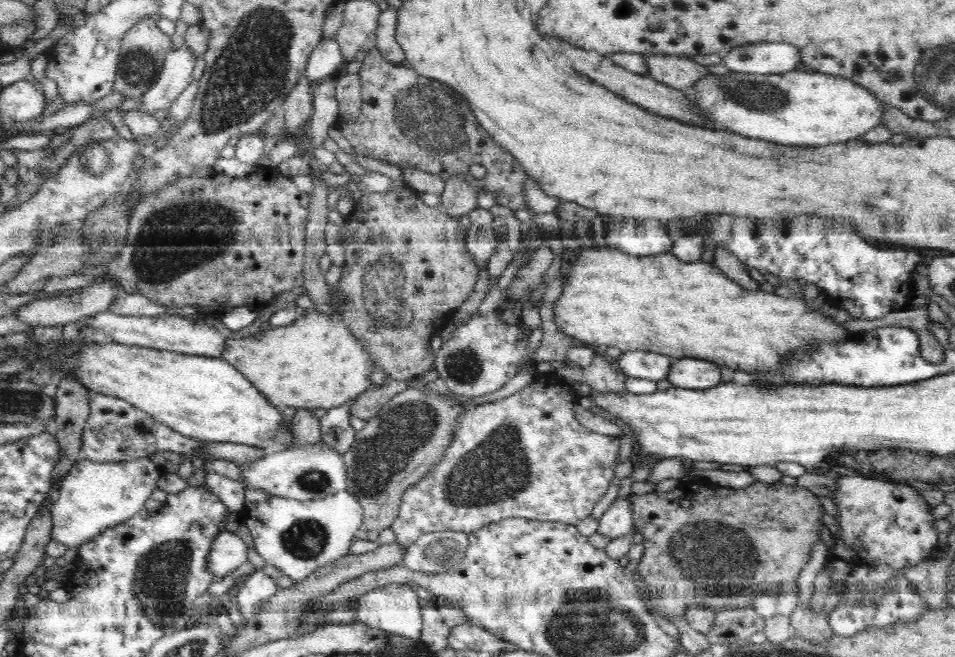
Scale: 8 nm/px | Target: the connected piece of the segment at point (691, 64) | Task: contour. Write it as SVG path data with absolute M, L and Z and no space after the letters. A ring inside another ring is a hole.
M644 54L648 65L648 76L679 91L694 86L704 74L709 74L706 66L684 57L667 54Z

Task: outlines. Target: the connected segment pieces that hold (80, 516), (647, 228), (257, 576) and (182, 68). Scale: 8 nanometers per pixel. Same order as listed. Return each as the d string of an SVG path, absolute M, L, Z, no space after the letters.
M83 458L77 461L70 470L70 473L62 479L58 488L57 498L52 502L51 517L53 528L50 538L68 547L78 547L80 544L91 541L102 530L127 521L128 518L138 514L139 510L142 510L147 504L151 493L156 490L156 482L162 476L162 474L158 474L160 470L158 470L156 464L146 468L142 462L144 460L93 462Z
M622 217L622 220L614 220L604 240L612 250L636 257L670 253L672 250L672 240L668 238L664 221L655 218L636 220Z
M255 571L240 580L240 588L234 599L240 605L243 620L258 614L259 606L264 602L263 600L270 598L279 591L274 580L264 571Z
M187 45L170 50L165 58L162 72L156 82L139 100L137 110L142 114L154 114L156 110L169 110L172 102L180 96L192 80L196 57Z

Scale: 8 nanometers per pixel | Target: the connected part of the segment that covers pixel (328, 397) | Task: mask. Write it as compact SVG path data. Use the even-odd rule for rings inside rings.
M319 310L305 311L305 314L299 316L298 320L290 326L272 327L270 330L260 331L247 338L236 338L236 340L228 338L226 350L222 352L220 358L246 377L254 389L260 395L264 395L264 399L268 399L268 403L278 410L286 407L297 410L336 409L371 388L372 382L369 381L369 377L377 369L370 353L366 351L366 346L352 335L352 331L340 321L340 317L327 316Z

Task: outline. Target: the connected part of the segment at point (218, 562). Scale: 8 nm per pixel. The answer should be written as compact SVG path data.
M224 529L214 538L208 554L207 568L211 570L212 577L224 578L247 562L247 552L246 542L234 532Z

